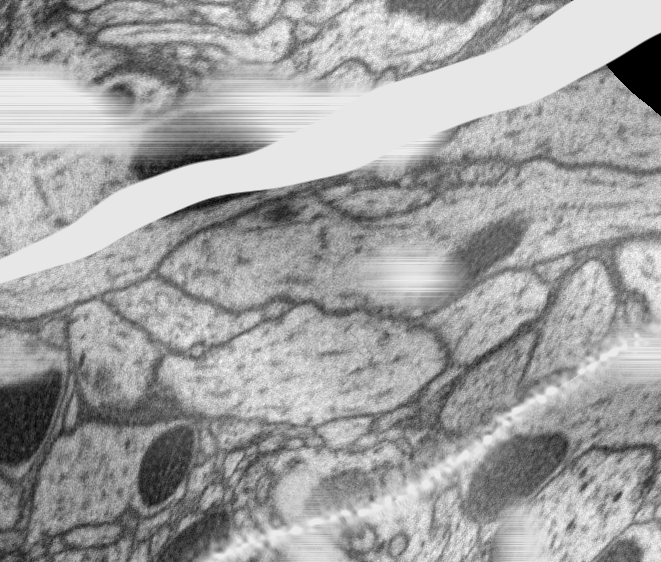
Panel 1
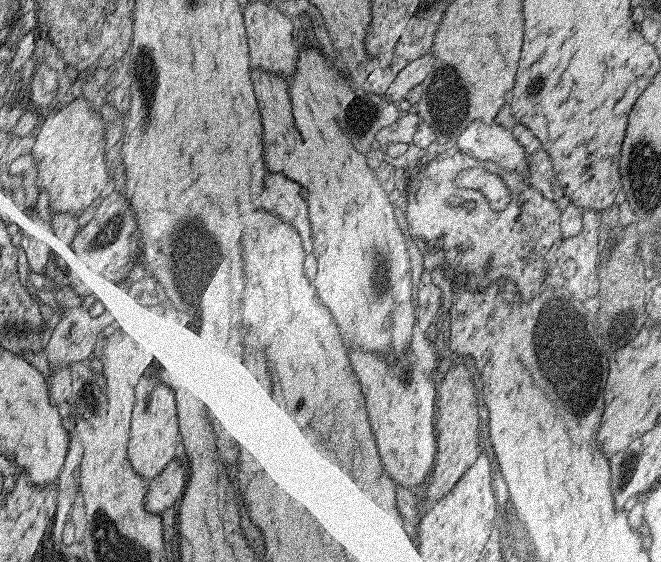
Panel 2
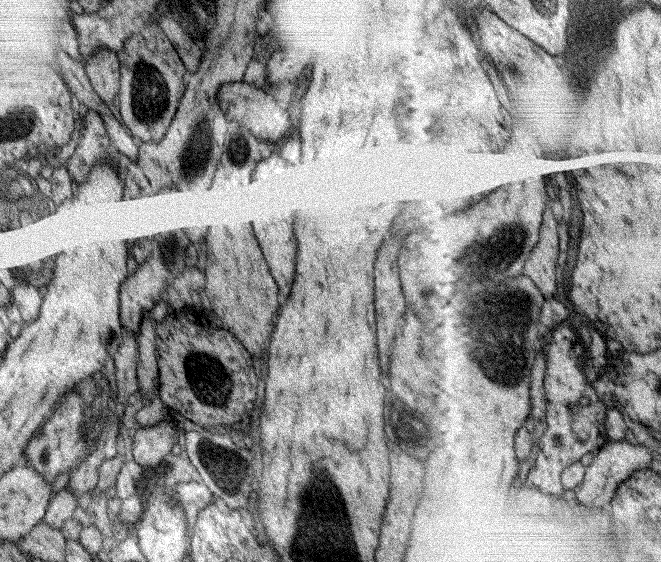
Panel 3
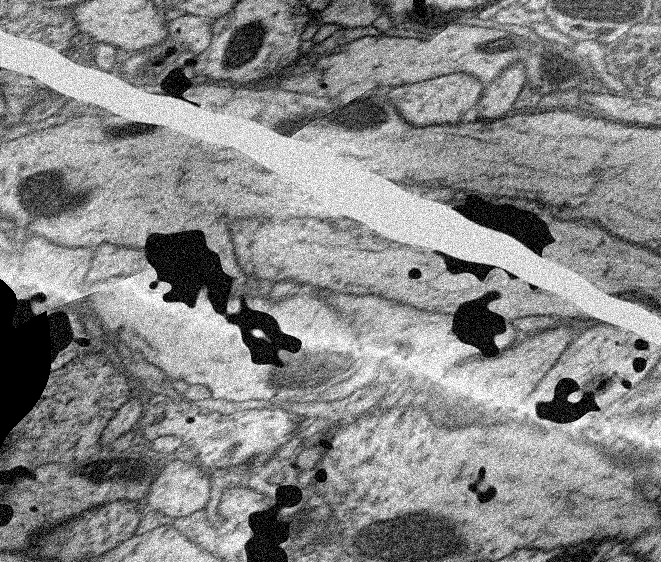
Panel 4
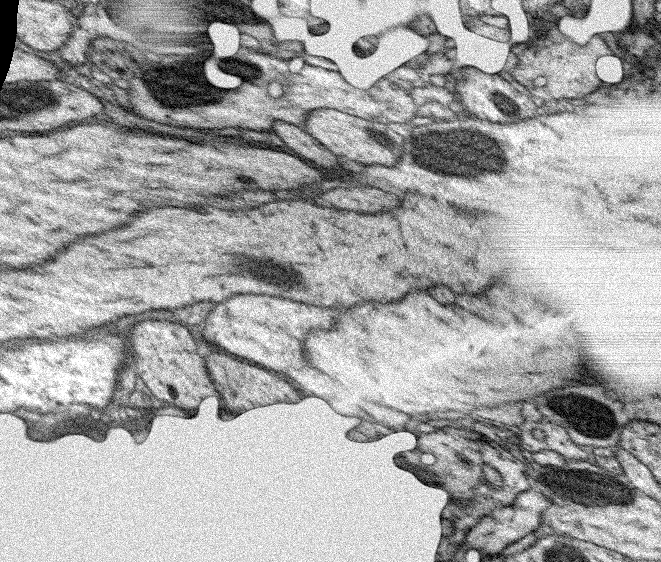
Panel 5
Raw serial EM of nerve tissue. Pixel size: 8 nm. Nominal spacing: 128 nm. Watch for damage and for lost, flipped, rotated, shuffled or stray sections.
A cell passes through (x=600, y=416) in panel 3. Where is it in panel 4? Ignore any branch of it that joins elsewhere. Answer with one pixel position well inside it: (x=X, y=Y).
(x=256, y=432)

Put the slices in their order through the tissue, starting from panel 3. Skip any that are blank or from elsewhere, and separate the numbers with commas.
3, 4, 2, 5, 1

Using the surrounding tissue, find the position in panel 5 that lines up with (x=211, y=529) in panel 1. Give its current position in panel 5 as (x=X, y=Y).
(x=549, y=475)

